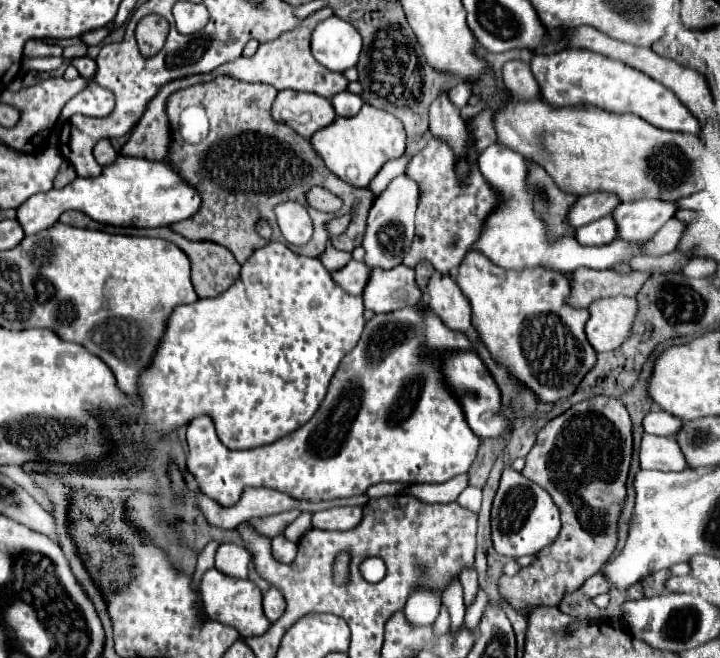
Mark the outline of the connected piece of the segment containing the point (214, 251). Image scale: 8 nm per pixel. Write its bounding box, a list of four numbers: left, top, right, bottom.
[142,227,240,297]

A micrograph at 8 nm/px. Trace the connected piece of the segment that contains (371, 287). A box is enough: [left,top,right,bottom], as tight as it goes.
[362,265,422,313]

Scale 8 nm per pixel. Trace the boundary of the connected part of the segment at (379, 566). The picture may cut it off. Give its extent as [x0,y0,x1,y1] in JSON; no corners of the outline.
[360,557,386,583]

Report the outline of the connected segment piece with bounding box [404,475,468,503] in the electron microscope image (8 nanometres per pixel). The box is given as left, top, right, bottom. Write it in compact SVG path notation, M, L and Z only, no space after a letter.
M458 475L446 483L440 485L412 485L406 487L404 495L412 495L416 499L420 499L422 503L452 503L456 501L456 497L468 487L468 477L466 475Z

